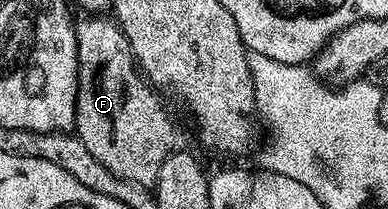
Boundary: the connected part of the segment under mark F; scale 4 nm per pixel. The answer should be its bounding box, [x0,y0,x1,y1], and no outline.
[74,16,174,188]

